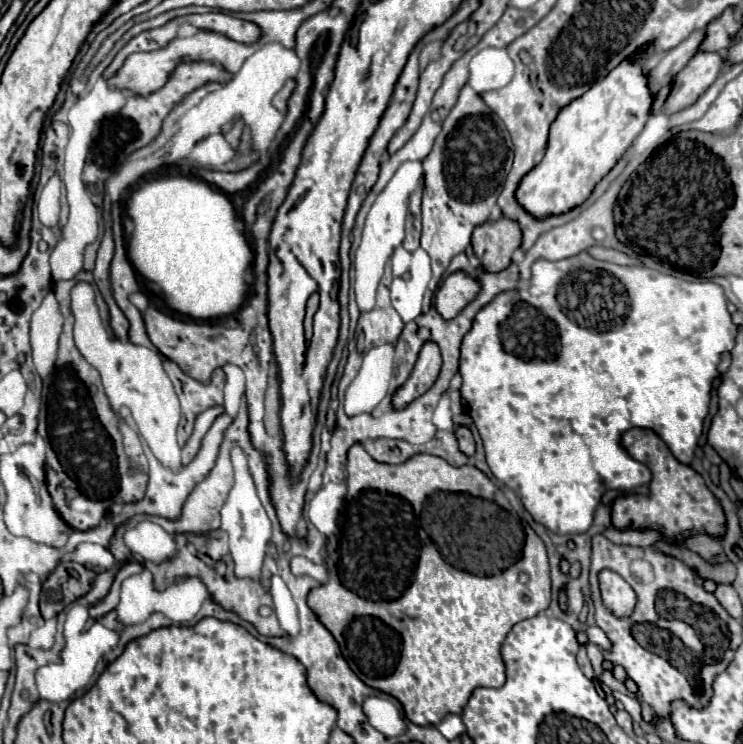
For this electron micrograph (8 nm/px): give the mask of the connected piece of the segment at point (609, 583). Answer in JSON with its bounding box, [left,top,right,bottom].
[598,569,636,617]

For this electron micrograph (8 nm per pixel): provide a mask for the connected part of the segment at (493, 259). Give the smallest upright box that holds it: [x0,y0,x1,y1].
[472,217,522,273]

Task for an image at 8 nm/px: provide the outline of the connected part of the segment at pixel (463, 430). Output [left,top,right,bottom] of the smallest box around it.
[454,425,476,457]

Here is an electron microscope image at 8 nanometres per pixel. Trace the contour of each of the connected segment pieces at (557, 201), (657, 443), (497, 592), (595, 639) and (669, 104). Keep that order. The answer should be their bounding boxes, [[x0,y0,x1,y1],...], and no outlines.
[[516,61,652,217],[612,429,726,545],[308,445,550,727],[586,627,610,651],[664,53,724,115]]

